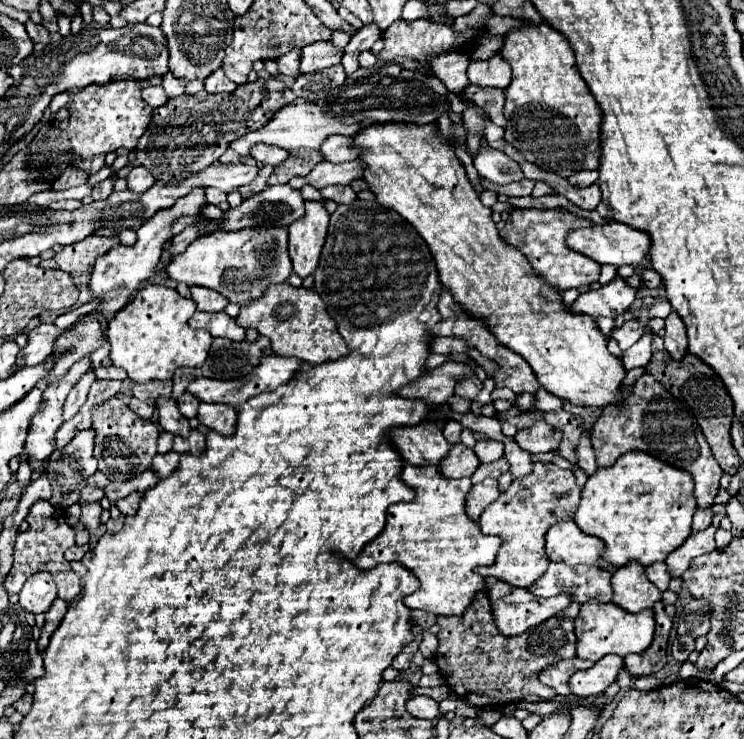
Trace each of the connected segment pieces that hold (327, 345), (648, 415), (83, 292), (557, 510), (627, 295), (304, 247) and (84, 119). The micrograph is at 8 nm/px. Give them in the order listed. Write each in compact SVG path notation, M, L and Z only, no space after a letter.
M288 283L270 285L266 297L240 309L236 321L240 327L244 329L254 327L258 329L260 335L268 337L272 341L276 355L298 357L310 365L320 365L332 359L340 359L350 351L346 341L338 333L334 319L328 315L324 301L318 297L314 289L304 289L304 287L298 289Z
M644 373L636 385L630 389L630 397L622 405L610 405L602 411L602 417L596 421L592 433L592 447L598 467L610 467L616 459L628 451L644 451L668 465L684 469L692 475L696 483L696 503L700 509L712 507L718 493L718 481L722 469L716 463L698 423L690 413L684 413L682 403L672 397L656 379Z
M86 237L80 243L72 243L66 245L60 253L56 253L52 259L42 261L40 265L44 269L62 269L66 271L78 285L80 289L80 299L78 305L90 303L92 295L90 295L90 273L92 267L96 263L96 259L100 255L104 255L106 251L110 251L112 247L118 245L118 239L110 239L110 237Z
M534 463L534 471L528 479L512 481L510 489L502 493L490 507L486 507L478 519L482 533L502 539L496 561L490 567L476 567L482 577L496 577L514 587L530 587L542 571L546 571L548 557L544 553L546 531L564 519L572 519L580 503L580 487L572 471L560 469L554 463Z
M614 277L608 285L582 293L574 303L572 303L572 313L586 313L594 319L598 317L612 317L616 319L622 315L632 301L636 299L636 289L628 287L622 277Z
M306 201L306 217L298 219L288 227L290 231L290 259L294 265L294 273L298 277L308 277L316 271L320 261L320 251L326 241L330 213L322 203Z
M126 79L126 81L112 81L102 87L90 85L82 91L72 95L70 111L70 125L68 135L72 141L72 153L82 157L92 157L98 153L116 151L120 147L136 149L138 139L148 129L152 119L152 107L140 97L140 83Z

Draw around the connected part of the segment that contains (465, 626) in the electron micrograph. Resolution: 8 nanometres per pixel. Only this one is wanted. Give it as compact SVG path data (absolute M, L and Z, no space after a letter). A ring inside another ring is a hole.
M478 591L470 607L458 617L438 617L438 653L436 663L446 685L472 707L504 707L518 703L528 693L552 701L556 691L538 681L538 673L562 659L574 657L576 635L572 619L550 617L538 629L520 637L504 637L494 627L488 595Z

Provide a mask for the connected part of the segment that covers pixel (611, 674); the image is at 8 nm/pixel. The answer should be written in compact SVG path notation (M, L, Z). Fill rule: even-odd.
M606 655L600 661L596 661L590 669L578 671L568 679L570 691L576 697L594 697L608 689L608 685L614 683L618 671L622 669L622 657Z

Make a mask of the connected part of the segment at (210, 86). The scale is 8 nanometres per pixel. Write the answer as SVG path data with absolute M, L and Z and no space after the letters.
M218 69L214 75L210 75L210 79L204 81L204 87L208 93L234 93L238 85L226 79L226 75L222 75L222 69Z

